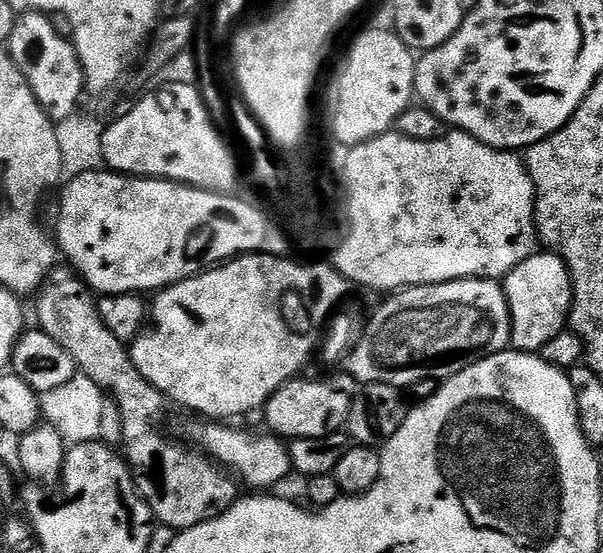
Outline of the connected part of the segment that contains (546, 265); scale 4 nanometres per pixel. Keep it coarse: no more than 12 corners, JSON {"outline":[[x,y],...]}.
{"outline":[[533,252],[502,280],[511,349],[538,352],[566,329],[572,277]]}

